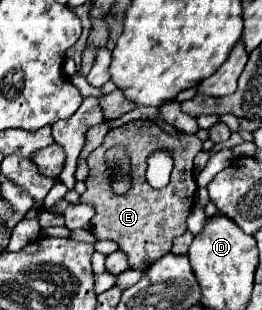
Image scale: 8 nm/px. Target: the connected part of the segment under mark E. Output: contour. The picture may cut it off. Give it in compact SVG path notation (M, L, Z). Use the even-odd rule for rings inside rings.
M137 120L133 122L133 150L131 150L131 126L123 126L121 128L121 142L125 146L125 140L129 136L129 150L125 148L125 152L129 154L129 162L131 162L131 168L129 168L129 176L131 176L131 188L125 192L125 194L115 194L113 188L109 186L109 172L107 172L107 166L105 166L105 160L87 160L87 166L89 166L89 176L85 180L85 186L87 190L81 194L81 200L79 204L89 204L95 208L95 216L91 218L89 222L89 232L95 236L95 238L109 238L109 240L115 240L119 244L119 248L129 256L129 264L131 268L145 268L145 266L151 266L155 260L159 260L161 256L165 256L167 252L171 252L171 244L173 244L173 238L181 236L185 230L187 230L187 224L185 224L185 218L195 202L195 192L197 192L197 182L193 178L193 158L195 154L201 150L201 140L197 136L183 136L183 138L175 138L175 136L169 136L159 124L151 122L151 120ZM161 146L173 146L175 150L175 170L173 170L173 176L171 176L171 182L169 186L161 188L161 190L155 190L151 188L147 182L145 182L145 164L147 164L147 156L161 148Z

